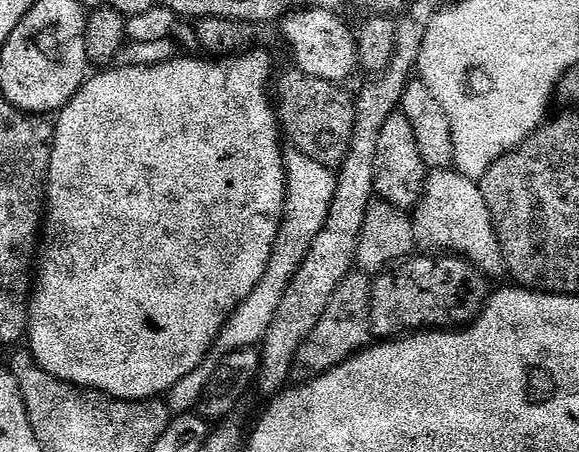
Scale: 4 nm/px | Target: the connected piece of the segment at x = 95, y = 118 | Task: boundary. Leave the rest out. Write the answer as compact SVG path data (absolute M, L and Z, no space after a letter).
M244 50L238 54L222 58L202 58L203 60L198 60L195 56L179 54L176 55L174 60L166 60L153 66L141 66L140 64L111 66L100 71L103 72L100 76L93 77L94 75L92 75L79 89L78 94L58 113L57 119L54 121L55 145L51 151L51 169L47 179L47 206L41 229L41 243L37 249L37 275L33 280L26 334L26 339L31 340L31 345L29 345L31 355L34 356L36 362L46 372L53 374L57 379L76 384L82 388L96 388L97 391L118 400L154 400L162 397L170 392L172 386L177 382L181 382L181 378L185 378L185 374L189 374L206 358L212 344L215 343L215 339L219 336L219 331L235 312L235 307L245 298L249 298L249 294L253 294L257 282L261 282L261 274L265 274L265 266L273 254L273 246L279 233L279 224L283 221L283 203L287 193L287 179L285 178L285 166L283 165L284 149L279 148L281 129L277 113L273 107L272 97L269 95L269 85L273 80L273 72L271 76L271 56L267 52L255 51Z

